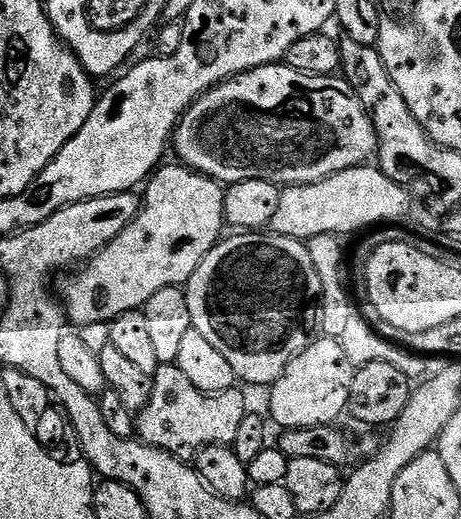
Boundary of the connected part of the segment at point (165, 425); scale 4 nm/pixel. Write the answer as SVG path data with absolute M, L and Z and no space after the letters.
M160 364L153 377L153 394L137 414L137 436L149 446L157 446L181 460L190 461L196 452L214 444L228 446L237 438L241 418L245 418L249 405L238 387L224 392L197 390L178 364Z

